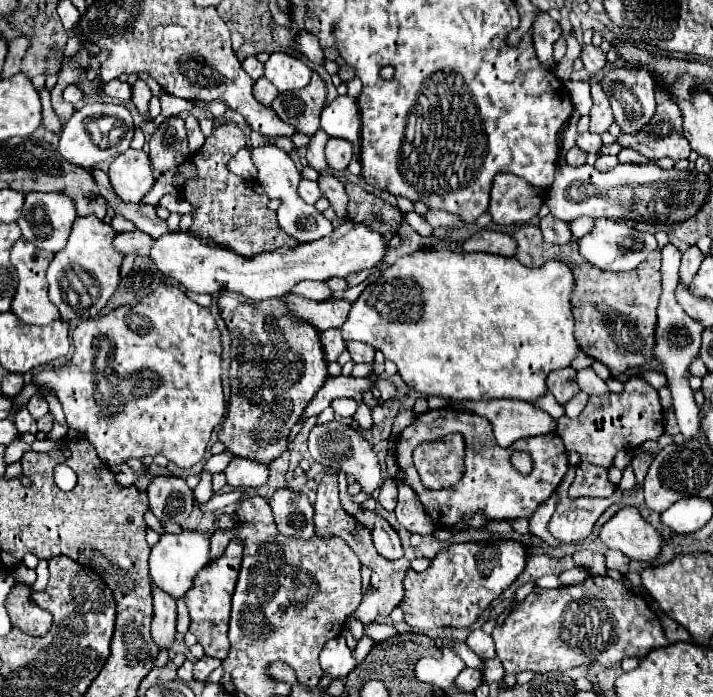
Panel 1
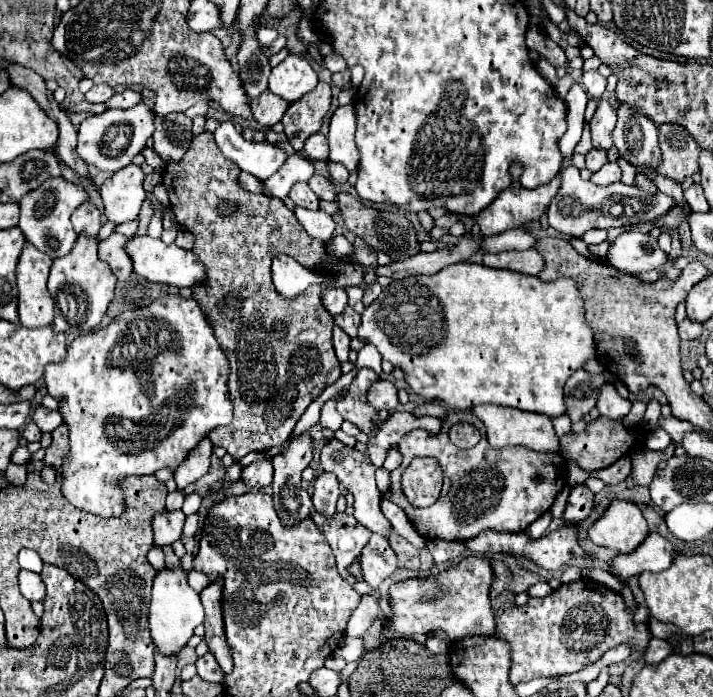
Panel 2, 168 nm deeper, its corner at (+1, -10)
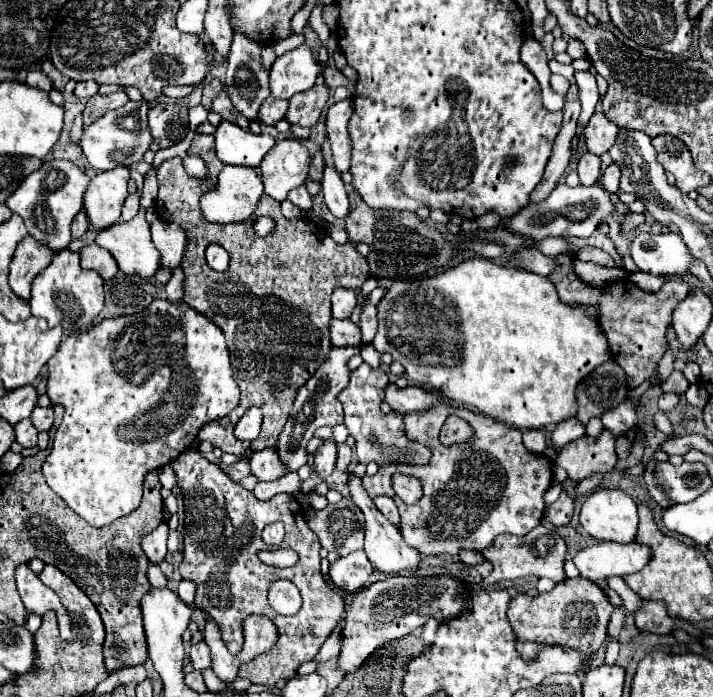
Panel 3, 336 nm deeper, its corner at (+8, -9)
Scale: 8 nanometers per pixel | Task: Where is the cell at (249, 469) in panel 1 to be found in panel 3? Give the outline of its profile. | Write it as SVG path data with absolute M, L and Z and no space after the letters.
M264 449L260 453L254 453L250 457L250 465L252 465L252 475L256 475L260 481L274 481L290 473L288 469L284 469L284 463L280 461L276 449Z

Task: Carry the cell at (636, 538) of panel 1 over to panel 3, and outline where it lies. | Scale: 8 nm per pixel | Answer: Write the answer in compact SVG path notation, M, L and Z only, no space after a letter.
M600 489L584 499L580 525L596 539L632 543L638 531L636 503L620 489Z

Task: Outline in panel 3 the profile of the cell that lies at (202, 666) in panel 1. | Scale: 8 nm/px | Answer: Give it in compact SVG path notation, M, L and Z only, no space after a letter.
M204 641L190 647L190 661L192 661L194 669L198 669L198 671L210 667L210 649Z

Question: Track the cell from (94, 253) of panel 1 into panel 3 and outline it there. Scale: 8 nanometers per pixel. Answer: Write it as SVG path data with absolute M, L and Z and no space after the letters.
M62 249L60 253L54 255L52 263L42 273L36 275L36 281L32 283L32 297L30 297L32 315L44 317L50 327L62 325L66 331L78 331L82 327L88 327L104 305L102 285L104 283L98 273L80 267L78 253Z

